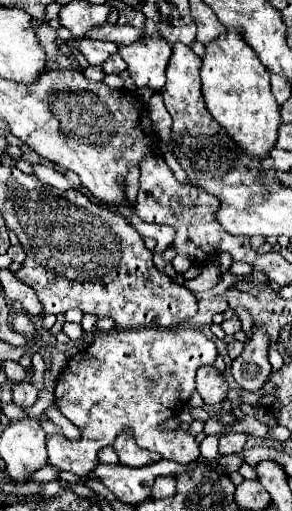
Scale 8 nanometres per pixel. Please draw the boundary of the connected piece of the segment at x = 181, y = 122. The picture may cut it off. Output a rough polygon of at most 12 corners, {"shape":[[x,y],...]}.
{"shape":[[173,44],[161,90],[181,134],[217,134],[201,94],[201,58]]}

